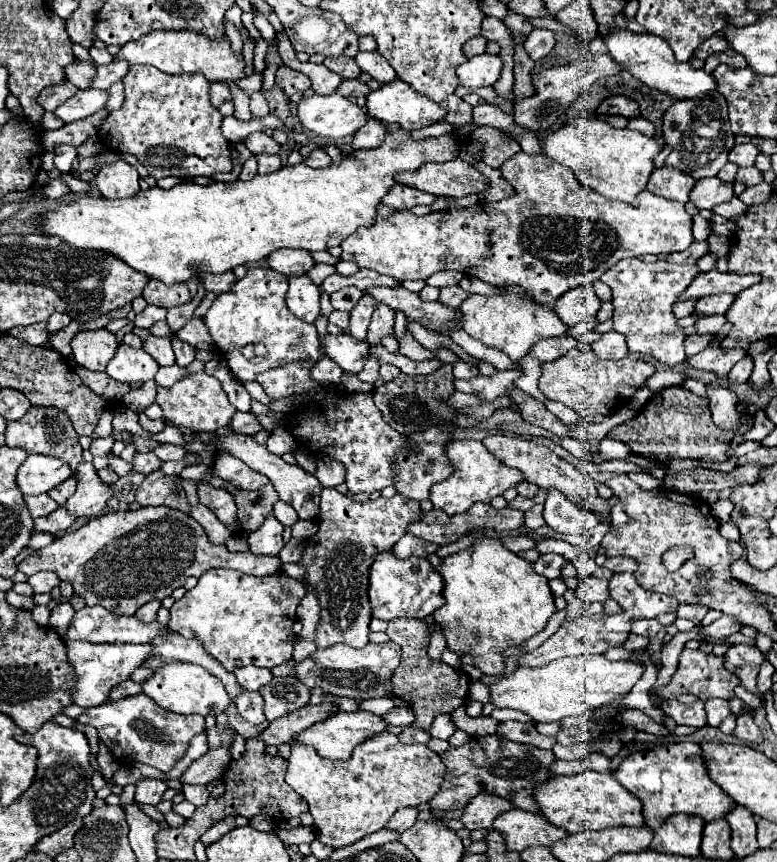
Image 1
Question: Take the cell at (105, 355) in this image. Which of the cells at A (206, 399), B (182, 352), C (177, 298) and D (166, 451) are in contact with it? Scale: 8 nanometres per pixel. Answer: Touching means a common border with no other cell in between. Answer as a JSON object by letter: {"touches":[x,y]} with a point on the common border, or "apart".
{"A":"apart","B":"apart","C":"apart","D":"apart"}

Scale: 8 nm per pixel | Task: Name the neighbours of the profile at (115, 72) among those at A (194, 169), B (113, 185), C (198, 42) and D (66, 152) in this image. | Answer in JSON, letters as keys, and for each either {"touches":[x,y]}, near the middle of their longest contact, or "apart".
{"A":{"touches":[125,73]},"B":"apart","C":{"touches":[122,60]},"D":"apart"}

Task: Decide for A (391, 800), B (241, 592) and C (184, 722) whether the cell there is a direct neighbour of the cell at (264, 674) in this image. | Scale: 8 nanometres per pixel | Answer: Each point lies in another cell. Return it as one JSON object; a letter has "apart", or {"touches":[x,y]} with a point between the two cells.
{"A":"apart","B":{"touches":[252,665]},"C":"apart"}

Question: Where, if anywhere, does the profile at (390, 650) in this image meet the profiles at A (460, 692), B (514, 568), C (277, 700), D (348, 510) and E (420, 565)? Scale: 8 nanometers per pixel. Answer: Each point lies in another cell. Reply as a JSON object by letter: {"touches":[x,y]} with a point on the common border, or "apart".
{"A":{"touches":[400,655]},"B":"apart","C":{"touches":[301,683]},"D":{"touches":[344,643]},"E":"apart"}

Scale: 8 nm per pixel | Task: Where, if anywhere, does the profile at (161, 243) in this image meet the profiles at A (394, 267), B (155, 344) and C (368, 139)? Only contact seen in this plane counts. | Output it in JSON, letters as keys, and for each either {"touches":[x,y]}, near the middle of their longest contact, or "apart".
{"A":{"touches":[356,230]},"B":"apart","C":{"touches":[371,149]}}

